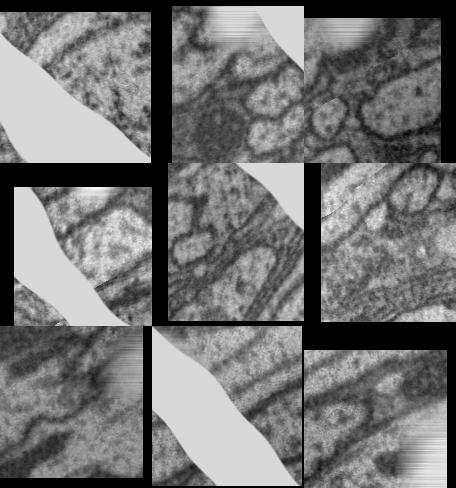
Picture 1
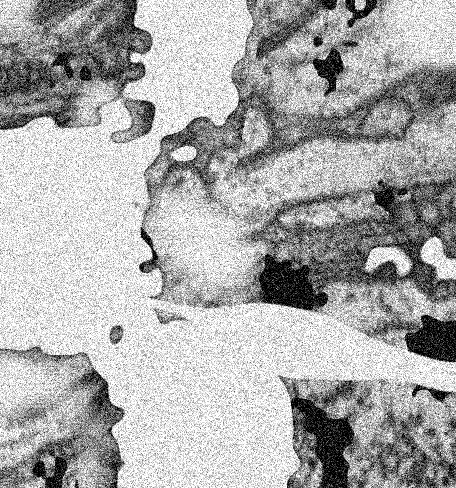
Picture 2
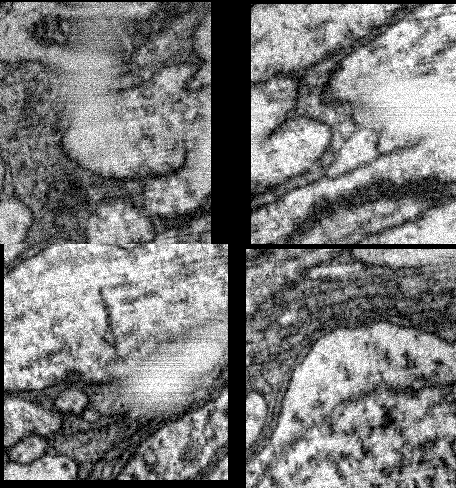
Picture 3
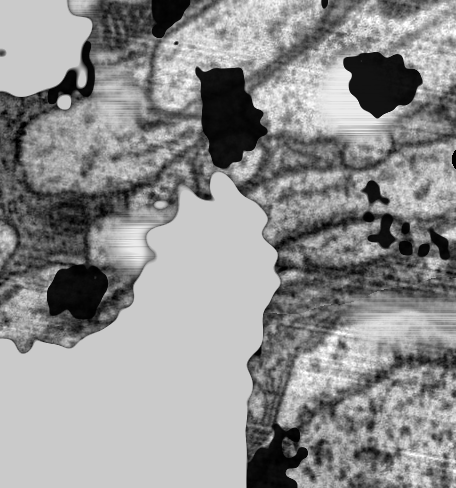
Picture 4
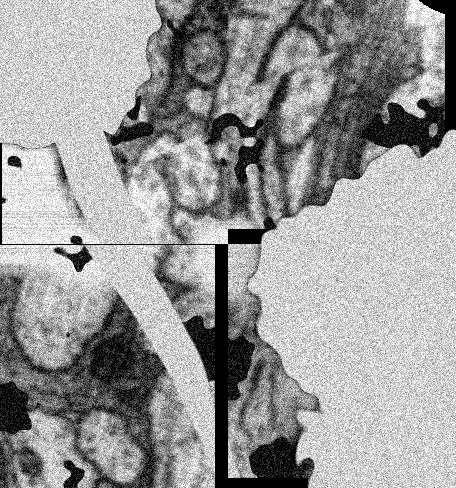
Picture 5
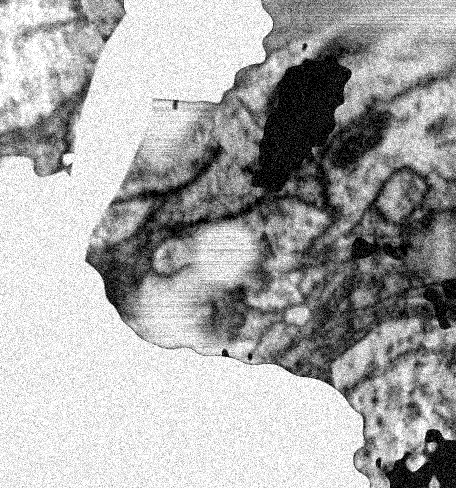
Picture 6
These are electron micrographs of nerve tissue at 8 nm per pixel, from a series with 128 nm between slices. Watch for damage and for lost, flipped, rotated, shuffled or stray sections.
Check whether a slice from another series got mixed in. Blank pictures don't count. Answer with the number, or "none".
none

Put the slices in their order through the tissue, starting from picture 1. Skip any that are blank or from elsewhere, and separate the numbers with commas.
1, 6, 2, 4, 5, 3

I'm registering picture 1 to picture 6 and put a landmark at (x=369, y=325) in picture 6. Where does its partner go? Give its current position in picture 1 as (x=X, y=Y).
(x=390, y=302)

